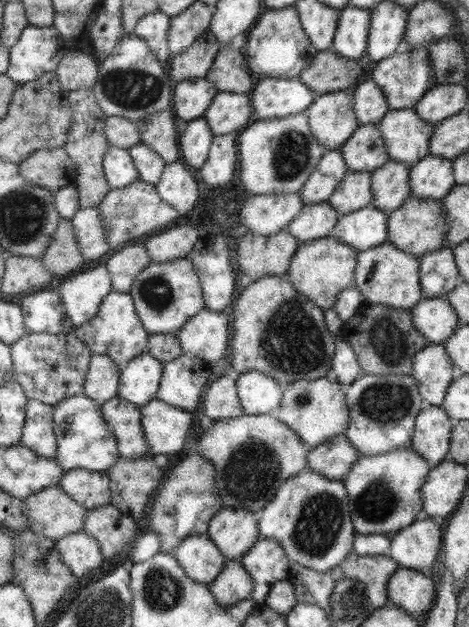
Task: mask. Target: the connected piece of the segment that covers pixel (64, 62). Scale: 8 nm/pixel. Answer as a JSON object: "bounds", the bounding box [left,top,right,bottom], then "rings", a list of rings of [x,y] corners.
{"bounds":[56,52,99,91],"rings":[[[69,52],[61,58],[56,69],[62,88],[74,91],[81,87],[93,88],[97,82],[99,63],[87,52]]]}

